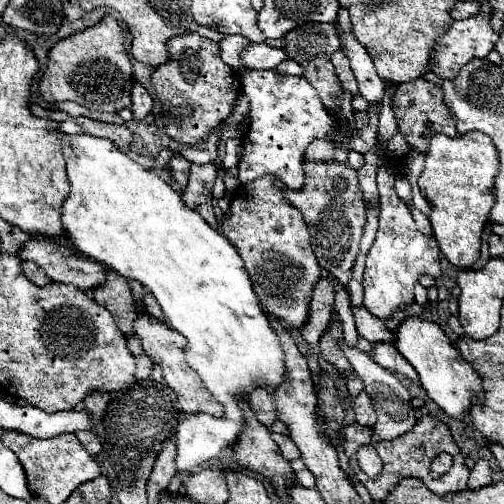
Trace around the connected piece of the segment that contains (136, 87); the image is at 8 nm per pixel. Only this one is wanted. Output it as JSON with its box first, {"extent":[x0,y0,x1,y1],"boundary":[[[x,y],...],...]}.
{"extent":[131,82,153,120],"boundary":[[[135,82],[135,84],[133,84],[131,100],[133,100],[131,112],[133,112],[135,120],[143,120],[143,118],[153,110],[153,98],[149,96],[149,92],[147,92],[139,82]]]}

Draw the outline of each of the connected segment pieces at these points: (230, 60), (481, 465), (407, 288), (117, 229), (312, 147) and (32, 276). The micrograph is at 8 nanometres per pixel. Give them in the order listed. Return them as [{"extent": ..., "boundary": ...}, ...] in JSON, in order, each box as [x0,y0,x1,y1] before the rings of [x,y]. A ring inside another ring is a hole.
[{"extent":[219,36,249,70],"boundary":[[[225,36],[219,42],[219,56],[223,58],[225,64],[231,64],[231,68],[241,70],[243,64],[239,64],[239,52],[241,48],[245,48],[249,42],[243,36]]]},{"extent":[467,460,491,490],"boundary":[[[481,460],[481,462],[475,462],[473,470],[471,470],[471,476],[469,476],[469,482],[467,482],[467,488],[475,490],[475,488],[483,488],[491,484],[491,466],[487,460]]]},{"extent":[363,166,441,320],"boundary":[[[385,166],[377,172],[377,186],[379,186],[379,202],[381,202],[381,214],[379,214],[379,230],[377,238],[367,252],[365,262],[365,276],[363,276],[363,306],[377,318],[387,320],[395,310],[407,308],[415,304],[415,286],[419,284],[421,274],[429,274],[433,278],[441,276],[441,264],[439,264],[439,246],[435,238],[429,238],[421,234],[415,228],[415,220],[409,212],[409,208],[399,200],[395,192],[395,174],[389,172]]]},{"extent":[59,134,283,474],"boundary":[[[63,134],[59,146],[67,162],[67,178],[71,184],[71,196],[63,208],[63,228],[69,240],[89,260],[115,270],[127,280],[141,282],[155,296],[165,312],[169,328],[187,338],[185,356],[189,366],[203,378],[215,400],[225,406],[223,418],[195,414],[183,418],[177,426],[175,466],[179,472],[193,474],[193,468],[199,468],[203,462],[215,458],[223,448],[233,444],[243,430],[243,412],[237,406],[237,398],[247,398],[247,394],[257,386],[267,388],[281,384],[283,350],[279,338],[259,308],[251,280],[235,246],[217,230],[213,230],[199,212],[187,208],[179,192],[175,192],[169,182],[165,182],[153,170],[145,170],[107,138],[89,134]]]},{"extent":[305,140,335,162],"boundary":[[[313,140],[305,152],[309,162],[331,162],[335,160],[335,150],[327,144],[327,140]]]},{"extent":[23,262,51,286],"boundary":[[[23,262],[23,274],[37,286],[43,286],[43,284],[51,282],[51,278],[35,262]]]}]

